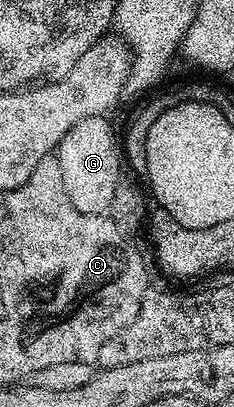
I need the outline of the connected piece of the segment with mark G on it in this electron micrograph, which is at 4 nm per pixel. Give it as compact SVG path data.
M104 116L78 120L54 151L58 164L62 164L62 184L66 188L66 196L70 196L70 204L74 204L78 212L107 212L110 200L114 200L114 188L118 188L118 180L122 176L122 142L119 137L116 139L116 130L108 120Z

